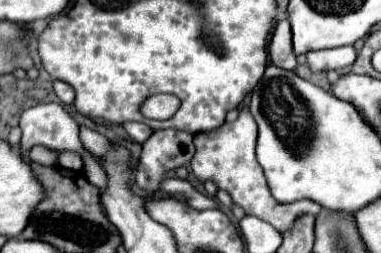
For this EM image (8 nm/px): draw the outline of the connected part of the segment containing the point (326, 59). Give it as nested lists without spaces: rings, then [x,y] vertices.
[[[334,47],[334,49],[322,49],[322,51],[310,51],[308,65],[314,73],[318,71],[330,71],[330,69],[346,69],[356,59],[354,47]]]

